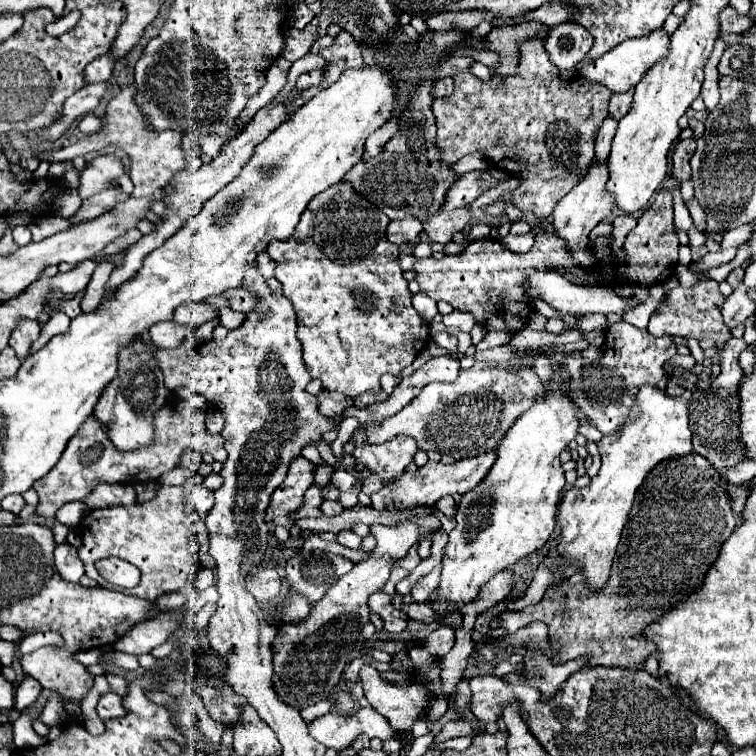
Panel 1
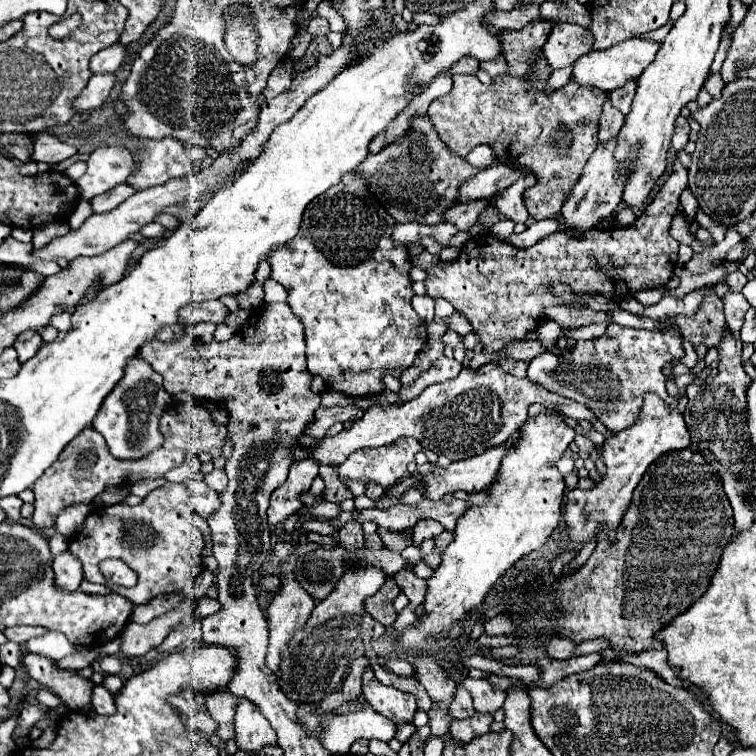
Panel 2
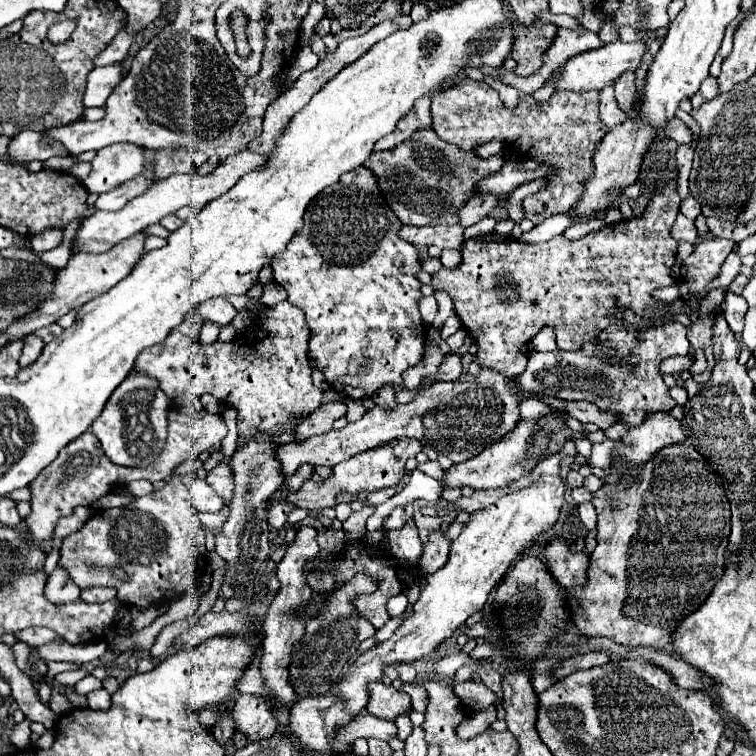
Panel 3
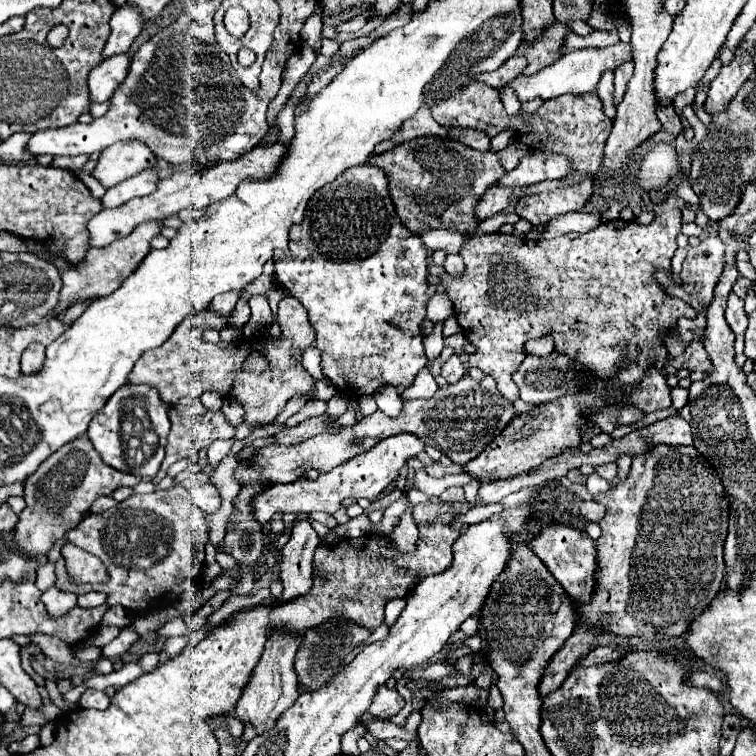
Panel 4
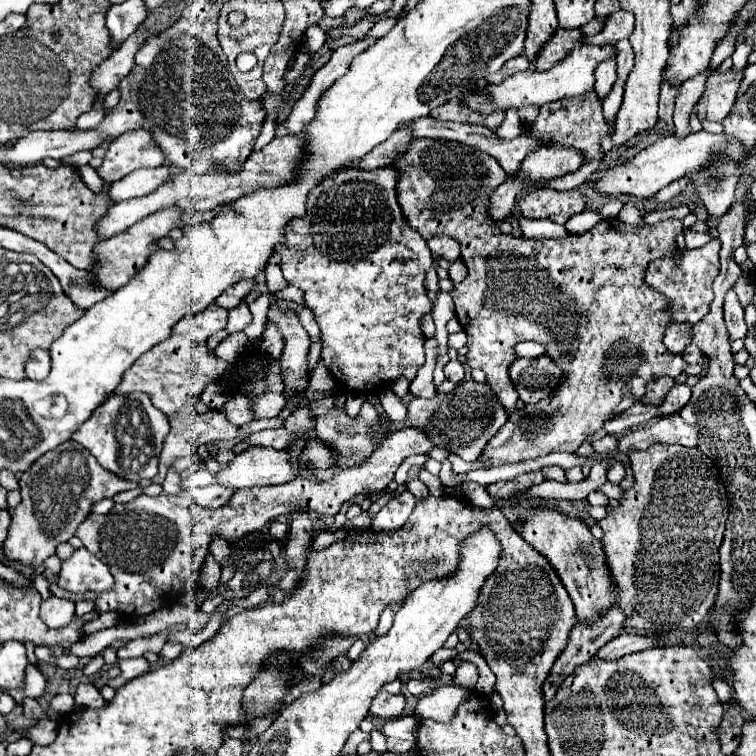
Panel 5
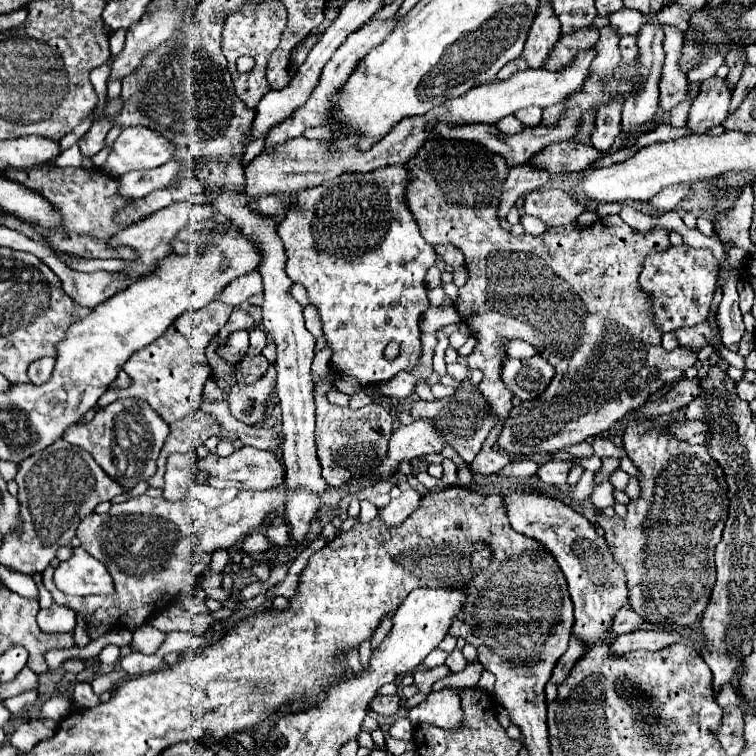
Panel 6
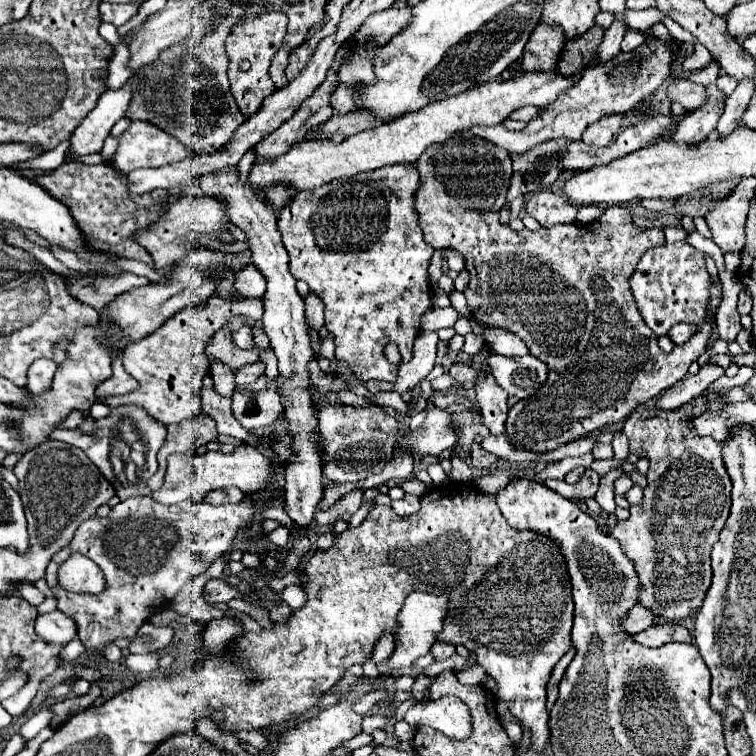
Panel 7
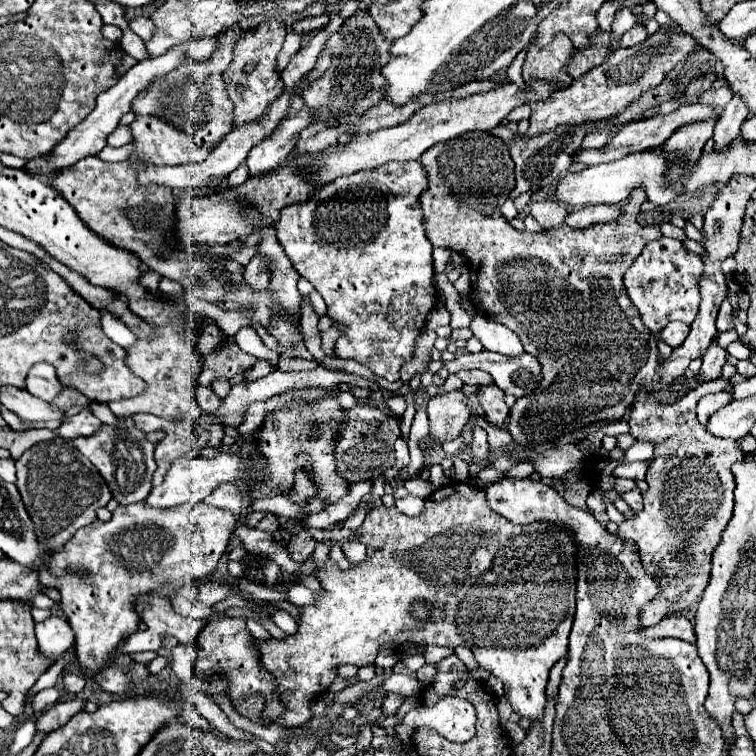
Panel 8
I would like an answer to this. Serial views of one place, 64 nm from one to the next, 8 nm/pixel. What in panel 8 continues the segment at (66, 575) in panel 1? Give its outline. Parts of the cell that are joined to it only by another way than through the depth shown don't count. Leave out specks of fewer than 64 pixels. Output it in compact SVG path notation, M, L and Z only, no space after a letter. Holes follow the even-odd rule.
M50 616L44 622L36 624L36 638L38 638L38 652L46 660L60 660L74 642L72 628L62 616Z

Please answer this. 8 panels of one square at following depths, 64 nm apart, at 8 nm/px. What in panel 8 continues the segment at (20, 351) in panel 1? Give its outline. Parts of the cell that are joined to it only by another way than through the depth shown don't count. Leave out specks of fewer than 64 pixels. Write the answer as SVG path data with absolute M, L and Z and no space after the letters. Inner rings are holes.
M44 362L36 364L28 374L26 390L32 392L34 396L42 398L44 402L52 402L52 398L56 398L60 394L60 382L58 382L56 370Z

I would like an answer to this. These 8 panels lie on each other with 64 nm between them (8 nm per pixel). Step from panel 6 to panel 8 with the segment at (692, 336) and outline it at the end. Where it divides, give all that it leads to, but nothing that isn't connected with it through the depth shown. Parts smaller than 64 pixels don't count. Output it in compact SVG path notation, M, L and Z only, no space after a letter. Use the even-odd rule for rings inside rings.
M670 322L666 328L662 328L658 332L658 340L666 342L670 348L674 348L674 346L680 346L686 340L688 330L690 328L684 322Z

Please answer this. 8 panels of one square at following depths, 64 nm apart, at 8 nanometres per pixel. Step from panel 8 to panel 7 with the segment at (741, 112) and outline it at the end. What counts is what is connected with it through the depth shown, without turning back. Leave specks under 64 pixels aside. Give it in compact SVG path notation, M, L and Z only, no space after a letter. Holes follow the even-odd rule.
M740 82L738 88L726 98L724 114L716 126L720 140L724 140L728 134L732 134L736 128L740 128L740 120L742 120L744 112L748 110L752 94L754 94L754 90L748 90L748 82Z

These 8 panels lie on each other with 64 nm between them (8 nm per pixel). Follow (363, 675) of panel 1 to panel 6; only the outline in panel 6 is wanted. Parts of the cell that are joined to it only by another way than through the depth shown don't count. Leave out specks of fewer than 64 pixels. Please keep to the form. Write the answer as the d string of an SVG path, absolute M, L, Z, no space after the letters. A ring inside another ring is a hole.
M400 694L396 696L376 696L370 702L370 708L380 716L394 716L400 710Z

